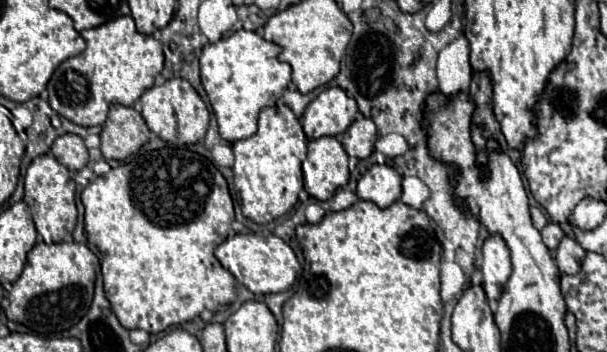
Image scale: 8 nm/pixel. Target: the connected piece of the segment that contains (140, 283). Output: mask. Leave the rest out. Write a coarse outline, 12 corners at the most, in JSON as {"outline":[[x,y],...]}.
{"outline":[[138,152],[82,190],[124,328],[236,300],[234,204],[202,154]]}

